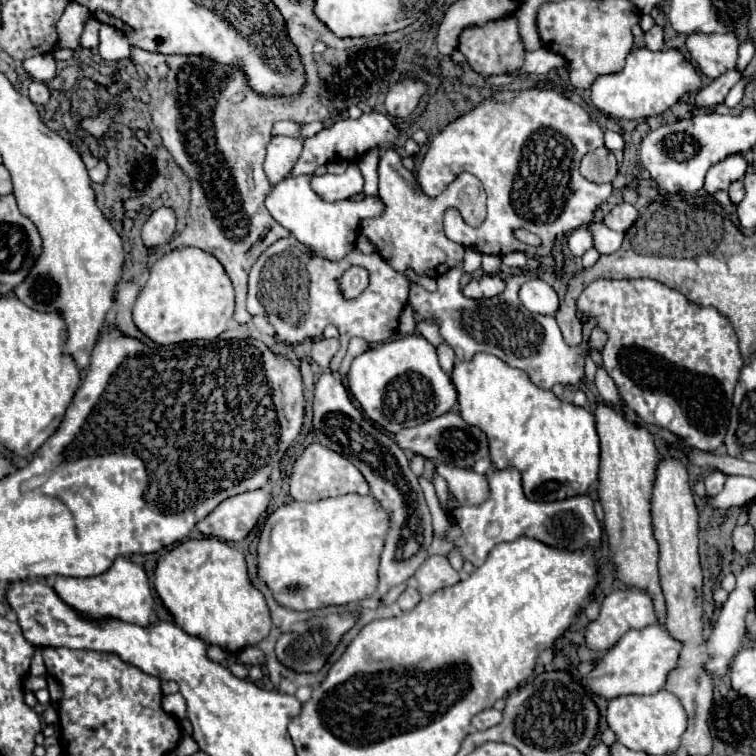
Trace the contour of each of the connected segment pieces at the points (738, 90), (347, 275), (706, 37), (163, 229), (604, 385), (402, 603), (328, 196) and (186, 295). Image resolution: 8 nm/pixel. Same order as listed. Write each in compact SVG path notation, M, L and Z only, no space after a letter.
M744 76L744 78L740 78L738 80L738 84L728 92L728 96L726 96L726 100L724 100L724 104L726 106L738 106L740 104L740 100L742 100L742 96L744 96L744 90L746 90L746 86L752 82L752 78L748 78L748 76Z
M350 266L340 278L340 288L346 298L356 298L360 292L368 288L368 282L370 282L370 274L366 268Z
M734 32L728 34L692 34L686 40L688 52L702 74L718 78L726 70L736 68L740 40Z
M170 206L158 208L142 228L144 246L154 248L154 246L166 244L176 230L176 220L178 220L178 216L176 216L174 208L170 208Z
M598 368L598 372L596 372L596 390L598 390L598 394L602 396L602 400L606 402L606 404L610 404L610 406L616 406L616 408L624 408L626 404L624 404L624 400L620 398L620 394L618 394L618 390L616 390L616 384L614 384L614 380L606 374L606 370L604 368Z
M408 586L408 588L398 596L398 606L400 606L400 610L404 610L404 612L412 610L418 602L420 602L420 594L418 594L418 590L416 590L414 586Z
M348 164L346 172L340 176L334 176L334 174L312 176L314 192L326 202L348 200L348 198L360 194L362 186L364 186L364 178L362 178L358 164Z
M184 246L164 254L154 262L154 266L150 268L150 278L134 304L132 318L134 324L156 344L176 344L188 340L212 340L220 336L228 328L228 320L232 318L232 314L234 314L234 288L224 266L220 266L218 258L212 258L212 254L208 254L206 250Z

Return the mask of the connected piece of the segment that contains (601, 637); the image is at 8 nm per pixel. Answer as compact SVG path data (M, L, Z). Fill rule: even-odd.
M636 588L618 590L618 592L612 592L612 594L608 594L604 598L604 602L600 606L598 618L592 620L592 622L588 622L588 626L584 630L584 644L590 650L604 652L604 650L612 648L616 644L616 640L622 634L626 634L628 630L632 630L632 628L646 628L650 624L656 624L656 614L654 614L650 596L646 592L642 592L642 590L636 590Z

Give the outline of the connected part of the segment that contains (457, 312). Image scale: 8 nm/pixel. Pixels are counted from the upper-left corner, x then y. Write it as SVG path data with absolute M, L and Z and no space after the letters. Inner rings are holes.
M458 268L448 270L438 278L438 288L426 292L422 286L410 286L408 304L422 320L432 320L442 328L442 338L456 350L460 362L472 360L480 352L488 352L504 360L508 366L524 370L532 384L550 390L554 384L576 386L584 378L584 362L588 356L588 344L582 340L578 346L568 346L562 338L558 322L554 316L540 316L528 312L520 298L520 286L528 282L530 274L518 274L506 278L506 288L496 298L472 300L460 292ZM446 312L446 322L444 322Z

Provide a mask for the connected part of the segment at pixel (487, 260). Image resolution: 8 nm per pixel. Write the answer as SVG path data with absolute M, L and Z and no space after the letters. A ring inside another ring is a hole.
M488 254L482 256L482 270L486 274L498 274L500 272L500 264L502 264L502 260L498 256L488 256Z

